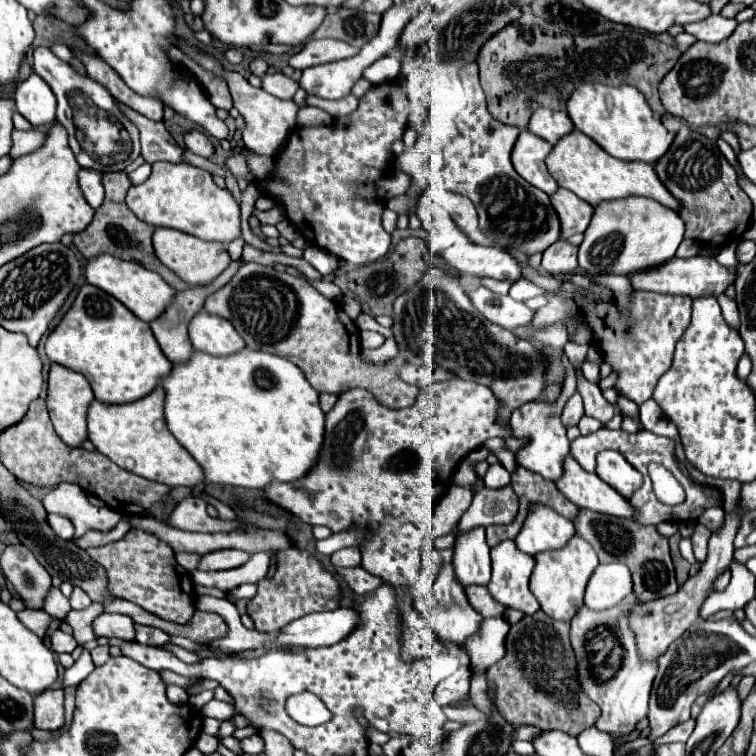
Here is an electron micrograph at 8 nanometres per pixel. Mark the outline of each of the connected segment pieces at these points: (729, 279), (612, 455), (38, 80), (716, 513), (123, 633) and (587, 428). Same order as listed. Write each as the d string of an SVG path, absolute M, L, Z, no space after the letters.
M693 256L687 260L681 258L671 258L671 262L665 262L659 266L659 270L647 270L639 274L631 274L631 284L635 290L651 290L651 292L665 292L665 294L685 294L691 298L699 296L719 296L723 294L731 284L735 284L737 272L729 270L721 264L717 264L715 258L707 256Z
M603 450L597 456L597 476L629 498L641 486L641 474L617 450Z
M31 74L25 82L21 82L17 86L13 98L17 102L17 110L33 126L55 122L57 100L55 100L55 94L51 92L51 88L47 86L47 82L41 76Z
M707 508L707 512L697 518L697 522L707 526L711 532L717 532L723 526L723 520L725 520L723 508Z
M99 614L93 620L93 632L95 636L107 636L107 638L123 638L123 640L133 640L135 638L135 628L133 620L123 616L123 614Z
M583 416L583 418L579 420L577 428L581 430L581 434L593 434L595 430L601 428L601 422L595 420L595 418L591 418L591 416Z

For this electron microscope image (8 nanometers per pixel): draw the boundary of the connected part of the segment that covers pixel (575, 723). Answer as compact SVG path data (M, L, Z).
M537 610L533 616L523 616L511 626L505 638L505 650L505 656L487 668L487 682L495 688L495 704L507 722L513 726L531 724L543 730L563 730L571 736L577 736L581 730L595 724L601 710L579 690L575 656L569 642L569 622L553 620L543 610Z

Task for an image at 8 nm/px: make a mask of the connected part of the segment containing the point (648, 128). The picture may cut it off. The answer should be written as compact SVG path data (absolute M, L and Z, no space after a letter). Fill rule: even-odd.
M581 84L567 102L569 118L575 128L593 138L605 152L619 160L639 160L657 164L673 144L675 134L669 132L661 120L653 118L643 94L633 86L605 86L605 84Z

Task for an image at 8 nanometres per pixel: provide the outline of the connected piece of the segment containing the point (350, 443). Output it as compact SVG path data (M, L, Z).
M455 378L455 382L435 382L419 394L411 408L397 410L381 404L369 390L347 390L327 412L323 454L319 456L319 466L315 466L315 472L303 478L303 482L267 486L265 494L271 502L313 526L323 524L333 532L347 530L355 524L375 528L375 534L363 544L361 566L371 574L383 576L387 584L407 590L407 586L415 582L419 574L419 546L431 532L435 472L455 472L461 460L475 448L481 448L489 438L511 438L511 424L499 416L499 410L501 400L491 392L491 388L461 378Z

